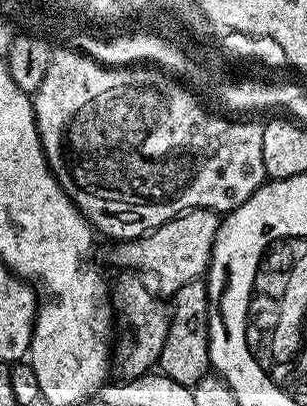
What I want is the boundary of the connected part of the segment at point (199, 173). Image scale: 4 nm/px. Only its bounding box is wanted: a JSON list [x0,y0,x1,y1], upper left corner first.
[32,47,267,242]

